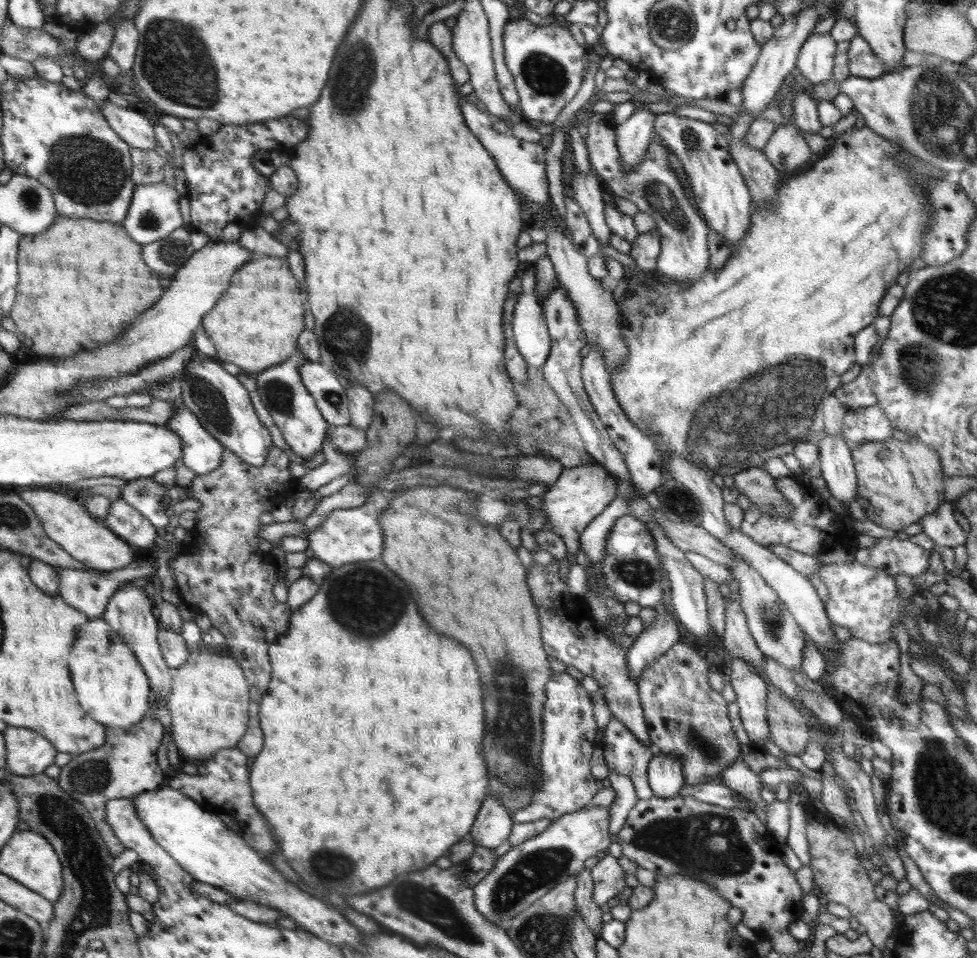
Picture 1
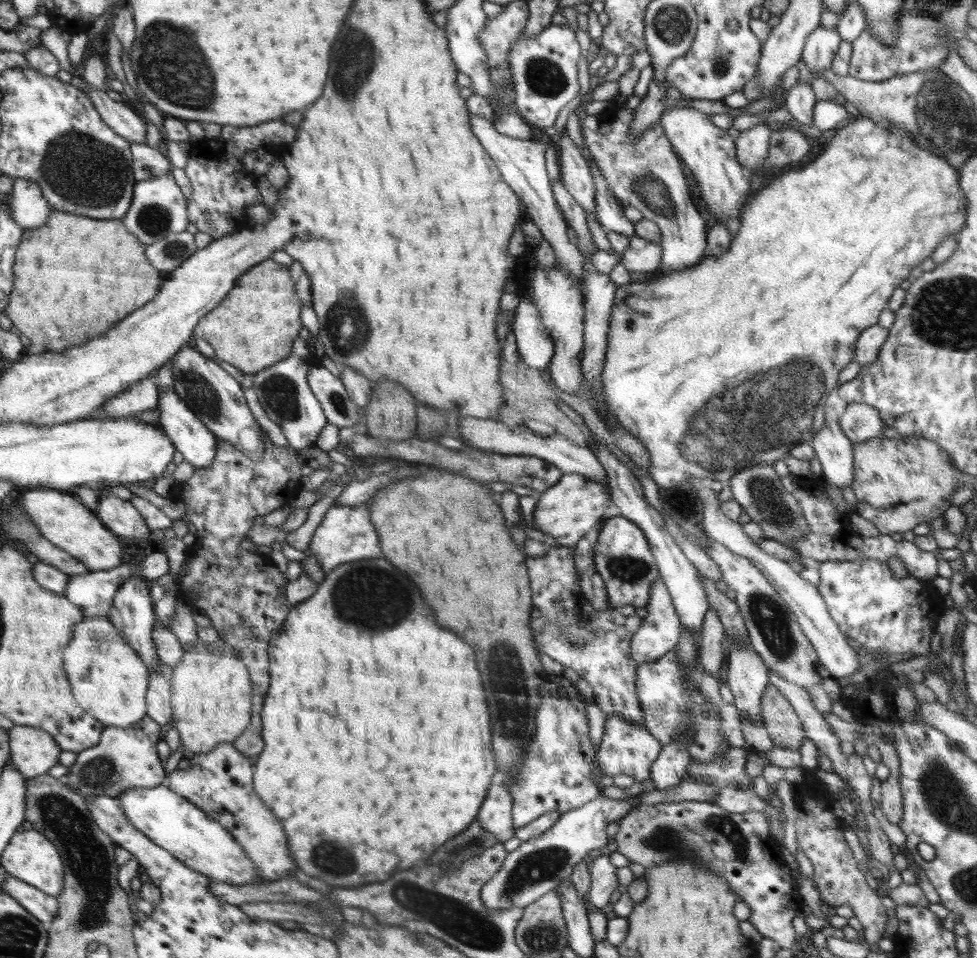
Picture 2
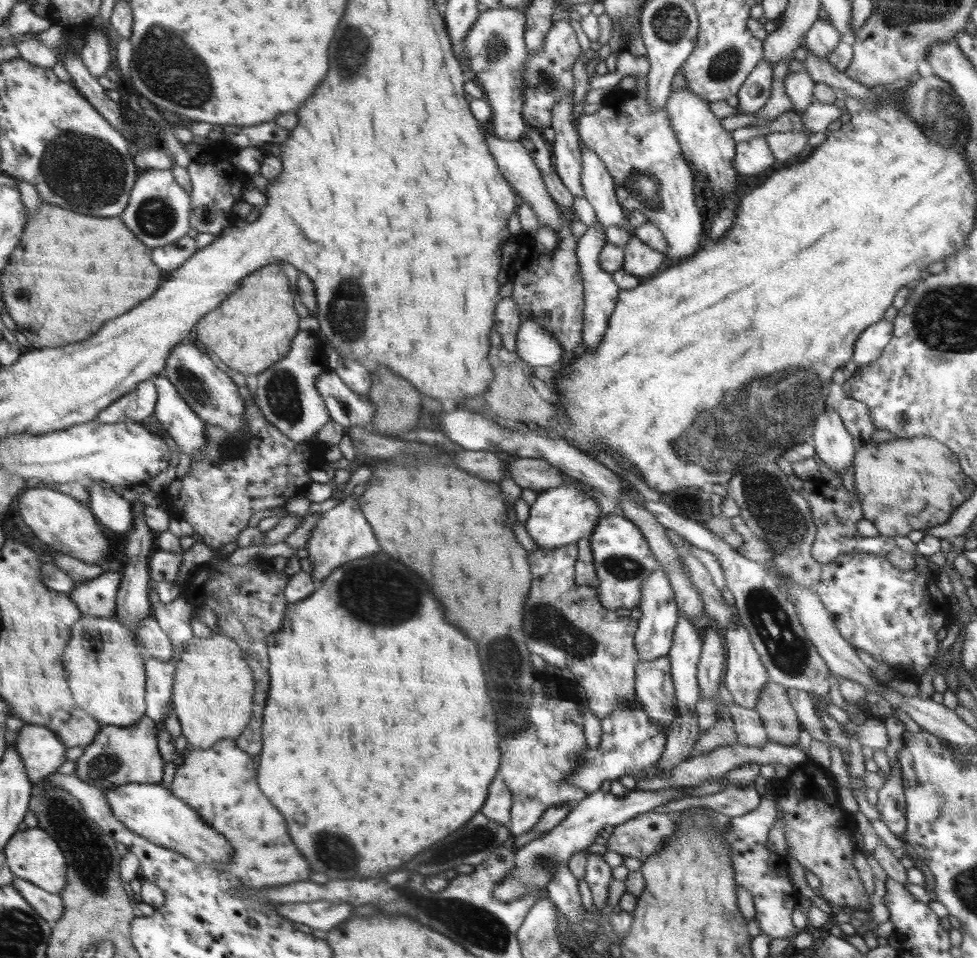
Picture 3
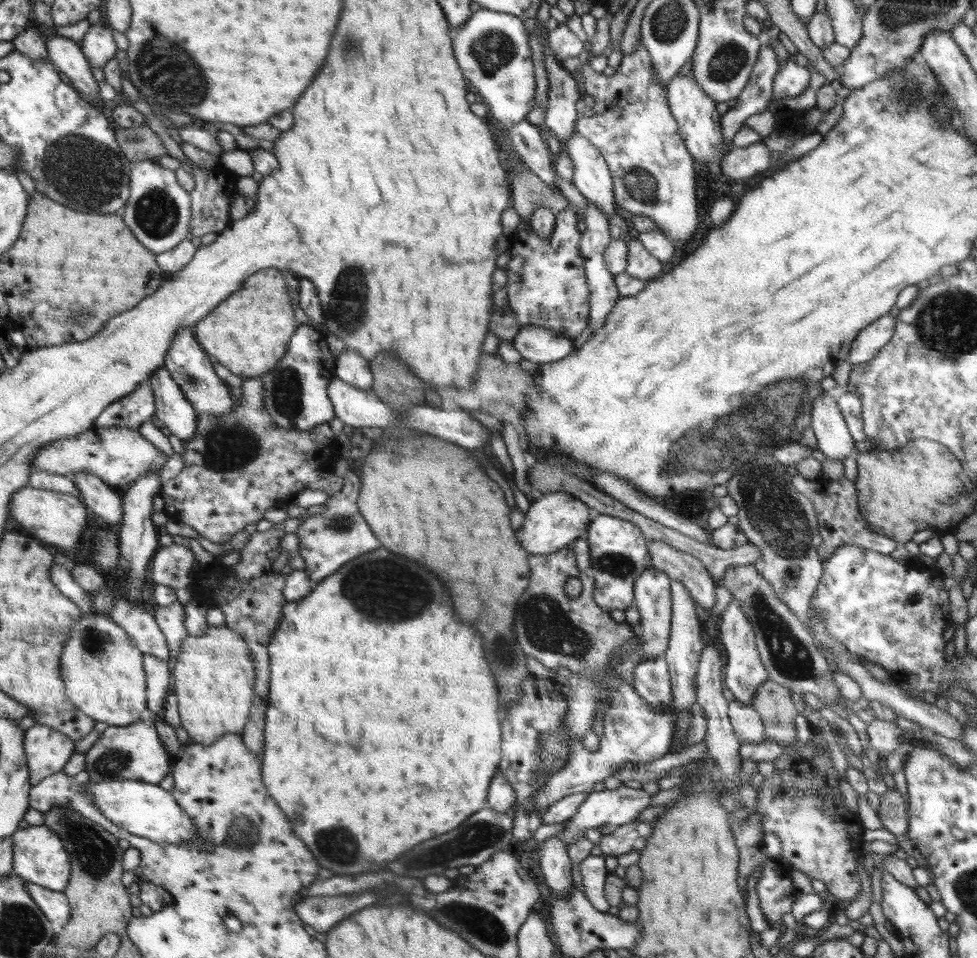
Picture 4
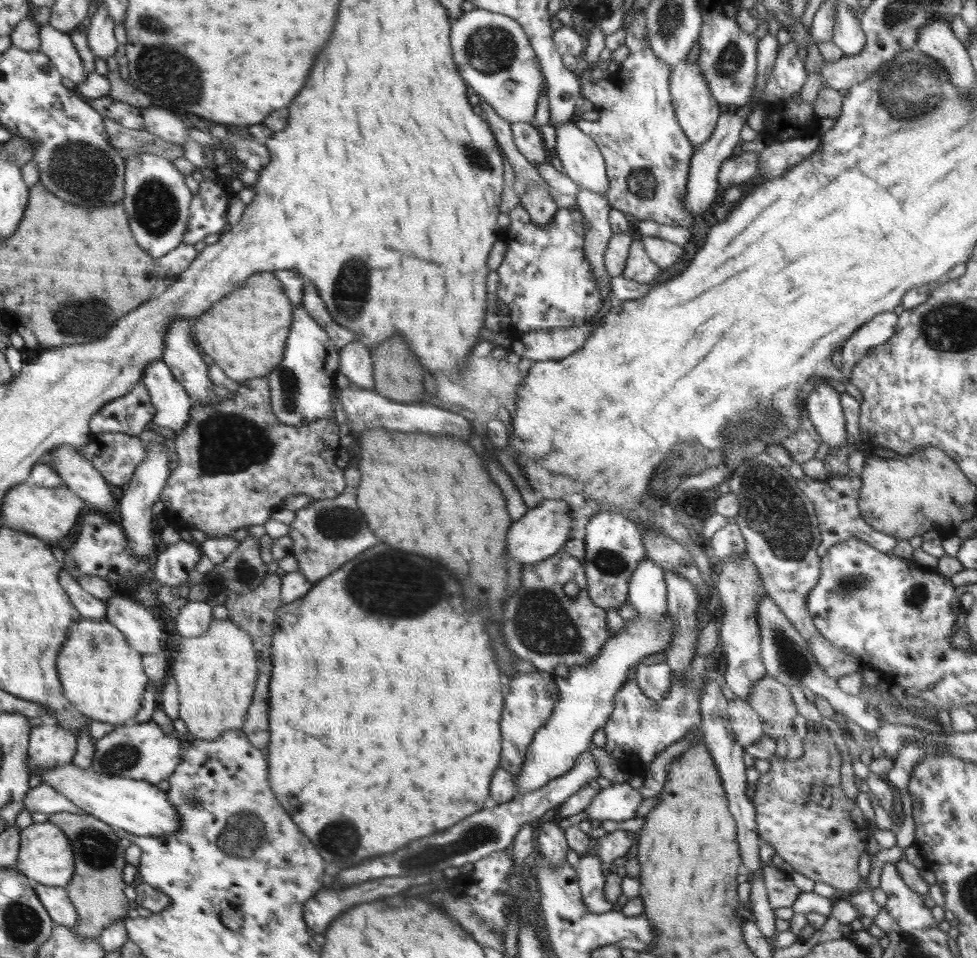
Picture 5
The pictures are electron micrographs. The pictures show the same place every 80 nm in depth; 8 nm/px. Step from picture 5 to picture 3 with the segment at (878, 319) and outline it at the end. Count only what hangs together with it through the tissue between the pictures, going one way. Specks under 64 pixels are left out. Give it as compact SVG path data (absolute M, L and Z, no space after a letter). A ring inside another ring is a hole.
M886 319L879 320L865 328L855 342L852 361L858 367L868 365L877 360L882 349L893 338L893 322Z

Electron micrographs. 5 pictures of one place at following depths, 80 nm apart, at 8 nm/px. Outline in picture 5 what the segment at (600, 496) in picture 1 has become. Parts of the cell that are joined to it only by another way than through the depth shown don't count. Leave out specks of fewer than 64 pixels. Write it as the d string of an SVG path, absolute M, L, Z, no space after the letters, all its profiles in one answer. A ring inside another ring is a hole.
M542 499L535 508L528 509L510 530L510 556L520 564L533 564L553 556L569 539L575 520L569 515L569 508L563 500Z

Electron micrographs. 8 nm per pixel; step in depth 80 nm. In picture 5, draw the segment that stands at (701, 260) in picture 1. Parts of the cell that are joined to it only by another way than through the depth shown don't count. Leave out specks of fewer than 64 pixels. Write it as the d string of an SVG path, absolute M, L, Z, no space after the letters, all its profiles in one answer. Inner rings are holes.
M638 10L634 15L626 30L625 44L630 49L629 55L621 62L620 70L611 74L607 80L592 83L588 68L583 65L577 72L581 81L581 96L592 102L593 110L598 112L598 120L588 122L578 118L576 127L594 140L604 158L609 184L606 197L612 209L631 214L635 222L650 220L662 225L692 227L694 221L686 214L684 201L695 149L690 145L674 113L670 95L672 68L651 51L646 36L645 11Z

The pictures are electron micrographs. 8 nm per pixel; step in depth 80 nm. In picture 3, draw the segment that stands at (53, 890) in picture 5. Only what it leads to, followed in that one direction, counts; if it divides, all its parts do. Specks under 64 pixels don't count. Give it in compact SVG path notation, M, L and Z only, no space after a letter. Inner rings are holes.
M17 878L11 882L21 895L25 897L37 913L44 917L48 923L53 926L57 920L64 916L65 901L59 893L46 892L46 889L40 888L33 882Z

